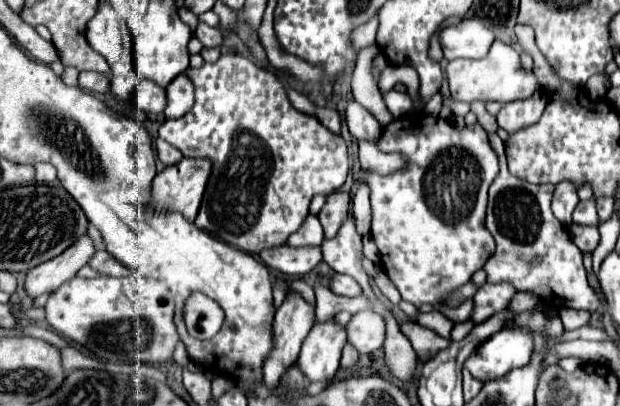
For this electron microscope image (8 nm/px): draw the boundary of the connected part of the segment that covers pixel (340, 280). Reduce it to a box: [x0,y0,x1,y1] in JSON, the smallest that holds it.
[329,273,361,297]

